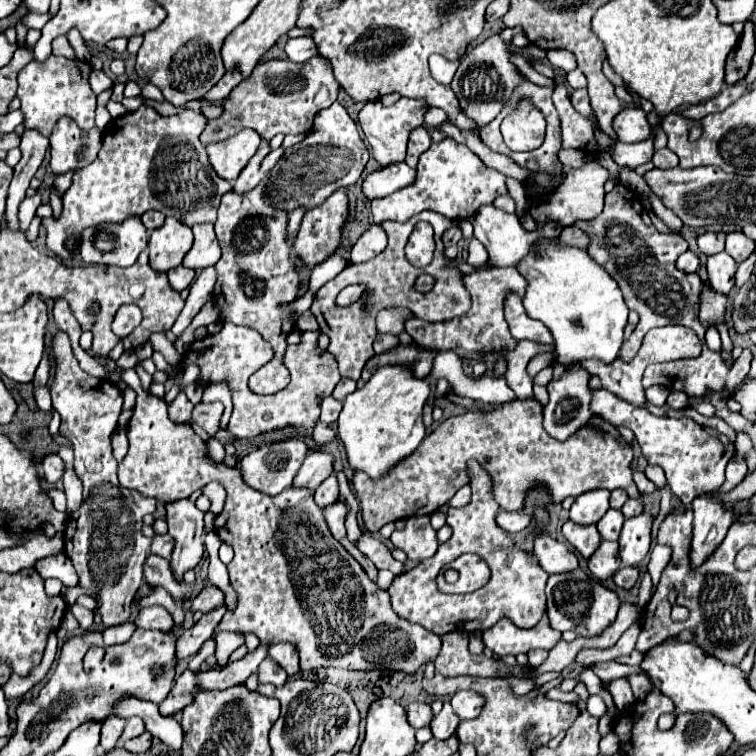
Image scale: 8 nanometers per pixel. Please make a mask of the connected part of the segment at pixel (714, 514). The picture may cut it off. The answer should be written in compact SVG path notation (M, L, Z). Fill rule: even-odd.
M708 494L696 498L692 502L694 510L694 538L690 550L690 566L702 566L714 550L724 540L730 524L736 520L736 514L728 514L728 510L720 508L720 498L712 498Z

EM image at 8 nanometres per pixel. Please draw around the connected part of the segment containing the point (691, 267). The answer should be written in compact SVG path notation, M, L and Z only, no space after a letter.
M690 250L684 252L684 254L678 258L678 268L684 270L684 272L696 272L698 266L700 266L700 260L698 260L698 256L696 256L694 252L690 252Z

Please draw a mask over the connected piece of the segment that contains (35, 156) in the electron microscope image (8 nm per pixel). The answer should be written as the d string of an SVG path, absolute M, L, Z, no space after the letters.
M26 128L22 134L20 142L22 150L22 160L14 168L14 178L10 182L8 190L8 202L6 202L6 218L8 218L8 228L18 230L18 206L26 196L26 188L30 186L30 180L34 178L36 170L40 168L46 150L48 150L48 138L44 138L38 130Z

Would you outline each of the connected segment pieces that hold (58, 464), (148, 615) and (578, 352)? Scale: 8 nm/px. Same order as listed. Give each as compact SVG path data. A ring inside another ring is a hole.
M48 454L44 460L42 460L42 468L44 468L44 478L48 482L58 482L64 474L64 462L58 454Z
M150 606L150 608L142 608L136 614L136 626L146 628L146 630L172 630L172 616L168 614L166 608L162 606Z
M540 238L516 268L528 282L524 294L526 314L540 320L552 332L556 342L556 362L568 366L572 360L616 360L624 340L624 326L628 324L628 306L624 304L618 282L590 258L586 248L560 246L556 238ZM534 246L538 246L536 258Z

